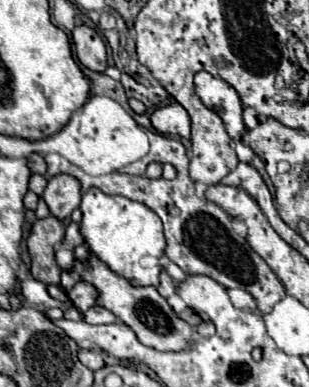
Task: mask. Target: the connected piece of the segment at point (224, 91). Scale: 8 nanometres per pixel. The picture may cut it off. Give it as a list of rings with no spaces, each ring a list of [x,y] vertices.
[[[199,71],[195,75],[195,93],[203,101],[205,107],[215,111],[233,141],[241,141],[241,133],[245,133],[243,123],[243,105],[237,97],[237,91],[219,77],[213,77],[207,71]]]

